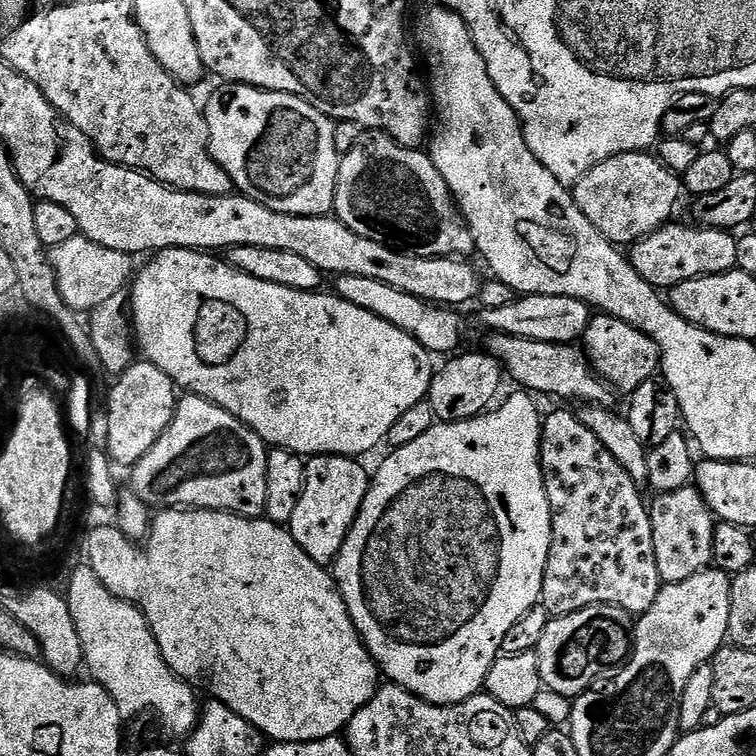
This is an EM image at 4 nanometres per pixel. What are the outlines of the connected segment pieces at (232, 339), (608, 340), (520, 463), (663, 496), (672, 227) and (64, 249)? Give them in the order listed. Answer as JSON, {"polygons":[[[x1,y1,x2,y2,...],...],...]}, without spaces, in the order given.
{"polygons":[[[167,248,165,252,155,253,144,269,139,269,134,283,130,288,130,317,134,329,134,340,139,351,144,351,143,359,147,363,158,366,168,375,177,389,185,393,201,396,204,400,217,404,222,410,234,414,249,430,263,438,265,444,272,448,285,448,298,455,311,458,313,456,351,456,364,458,367,452,372,452,381,443,387,441,390,426,410,410,410,406,418,406,430,390,434,375,433,353,424,349,416,339,378,318,370,310,362,310,362,306,354,306,354,302,346,302,342,297,329,294,323,296,323,291,299,292,286,286,278,286,274,282,262,282,262,278,254,278,242,270,238,270,227,259,220,260,216,254,194,248]],[[593,315,587,330,584,331,582,348,597,376,613,389,621,388,624,394,632,393,638,386,642,386,642,382,651,380,657,375,660,349,650,337,642,334,642,330,613,316]],[[516,390,516,393,501,408,499,406,493,407,491,410,476,416,473,420,460,420,457,424,438,422,430,430,426,430,426,434,422,434,422,438,417,438,415,442,410,442,410,446,392,448,389,451,389,456,381,462,380,469,377,472,373,471,371,473,368,489,366,490,366,498,362,502,358,518,354,522,350,534,346,534,346,542,342,542,342,550,336,555,334,561,334,579,336,585,339,586,342,598,350,610,350,618,354,622,358,634,364,639,364,645,368,647,369,654,376,660,381,673,391,683,402,686,410,694,414,694,431,704,461,704,462,701,477,695,487,685,490,666,495,662,497,656,501,655,500,647,506,638,506,633,510,631,510,626,514,626,514,622,518,622,518,618,522,618,522,614,526,614,531,608,537,607,540,604,544,571,546,570,546,562,550,554,550,542,552,541,552,511,550,510,548,495,546,494,544,475,540,469,540,426,542,423,542,412,536,409,536,404,531,399,535,400,527,391]],[[695,486,662,492,655,499,651,501,648,513,654,534,654,558,658,561,658,574,664,584,686,582,686,578,694,578,694,574,712,564,717,521]],[[669,222,663,228,659,228,657,232,651,232,639,244,631,245,630,259,632,265,634,266,634,270,638,270,638,274,643,280,650,282,658,290,670,290,690,278,713,276,714,274,733,271,736,268,737,237,731,231,723,228,702,228,699,226,687,228,684,224,676,223]],[[81,235,62,246,52,248,49,251,49,260,56,272,63,301,77,314,91,313,113,294,125,289,131,283,136,270,131,253,98,246]]]}

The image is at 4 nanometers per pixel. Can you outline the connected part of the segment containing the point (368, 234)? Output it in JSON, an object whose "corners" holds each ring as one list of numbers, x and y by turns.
{"corners":[[383,134,361,135,354,150,341,155,334,215,347,228,354,230,354,234,386,244,398,252,407,252,410,256,468,258,476,252,474,234,453,200,442,174,438,174,431,155,424,150,404,148]]}

